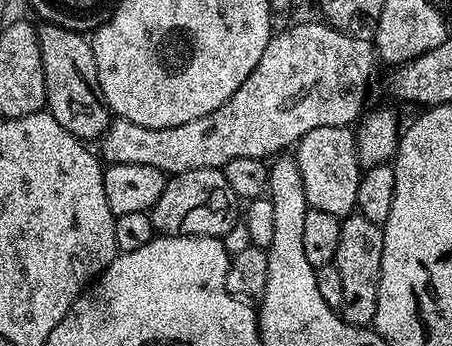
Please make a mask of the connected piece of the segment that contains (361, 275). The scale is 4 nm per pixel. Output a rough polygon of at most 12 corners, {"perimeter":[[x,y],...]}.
{"perimeter":[[353,212],[340,223],[338,313],[372,326],[384,232]]}

